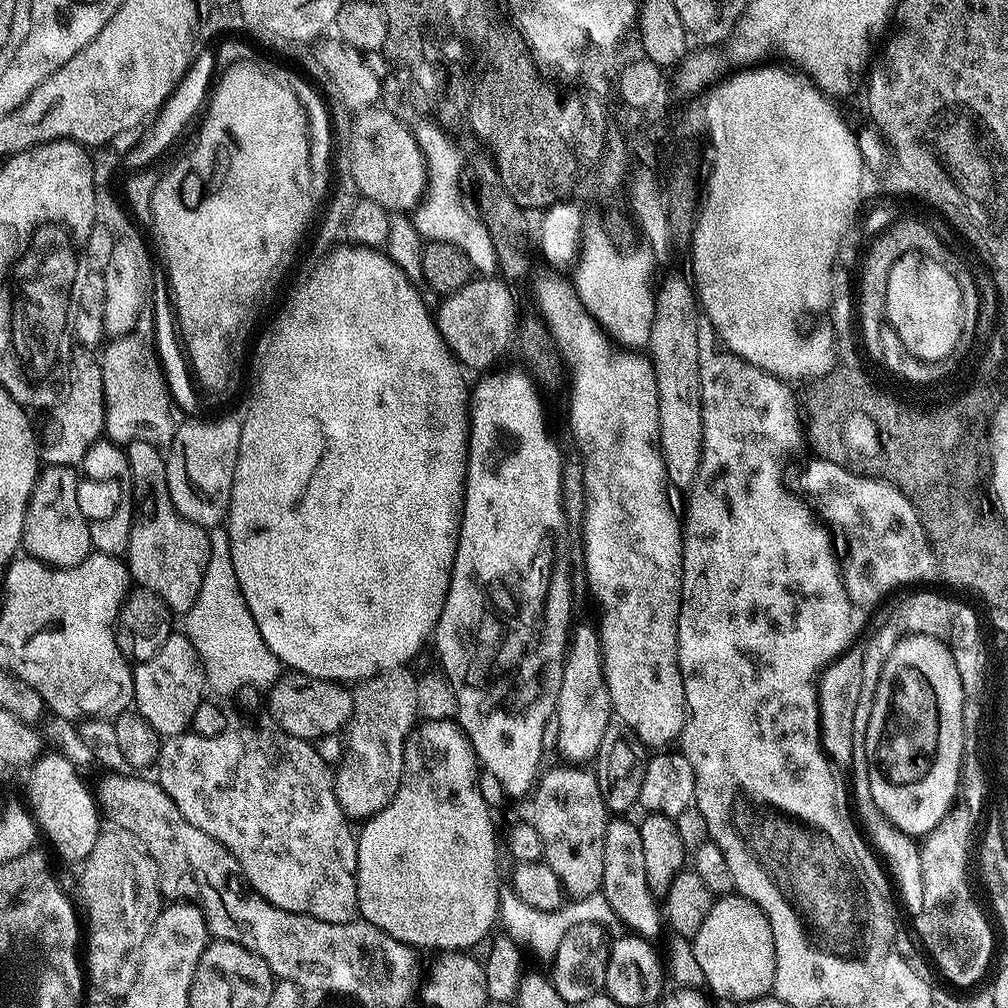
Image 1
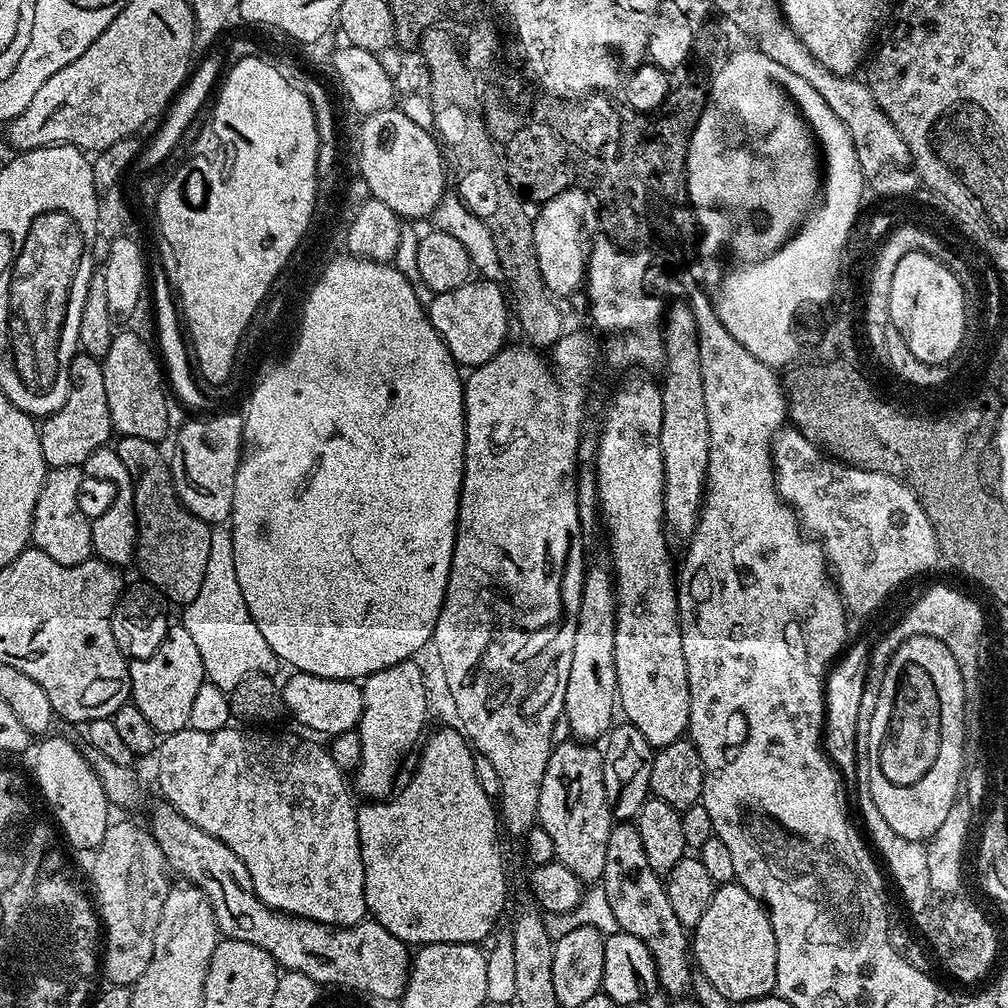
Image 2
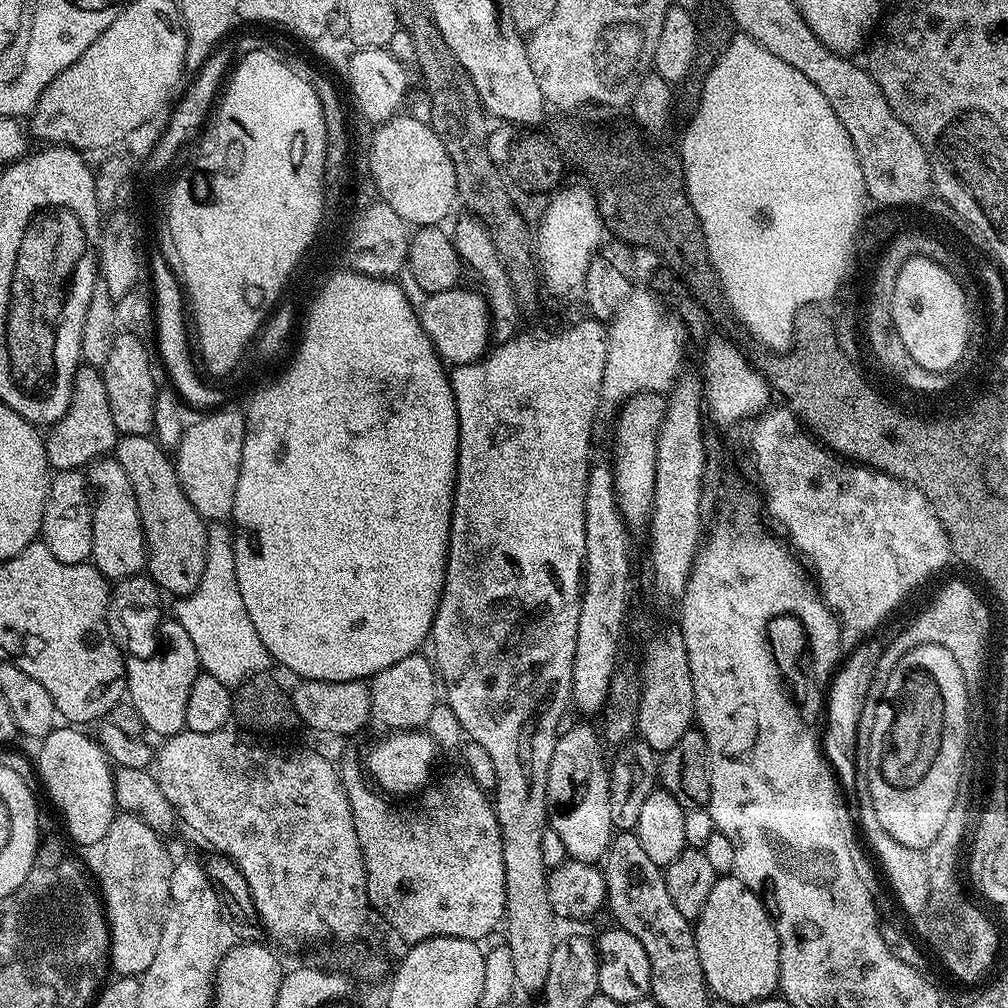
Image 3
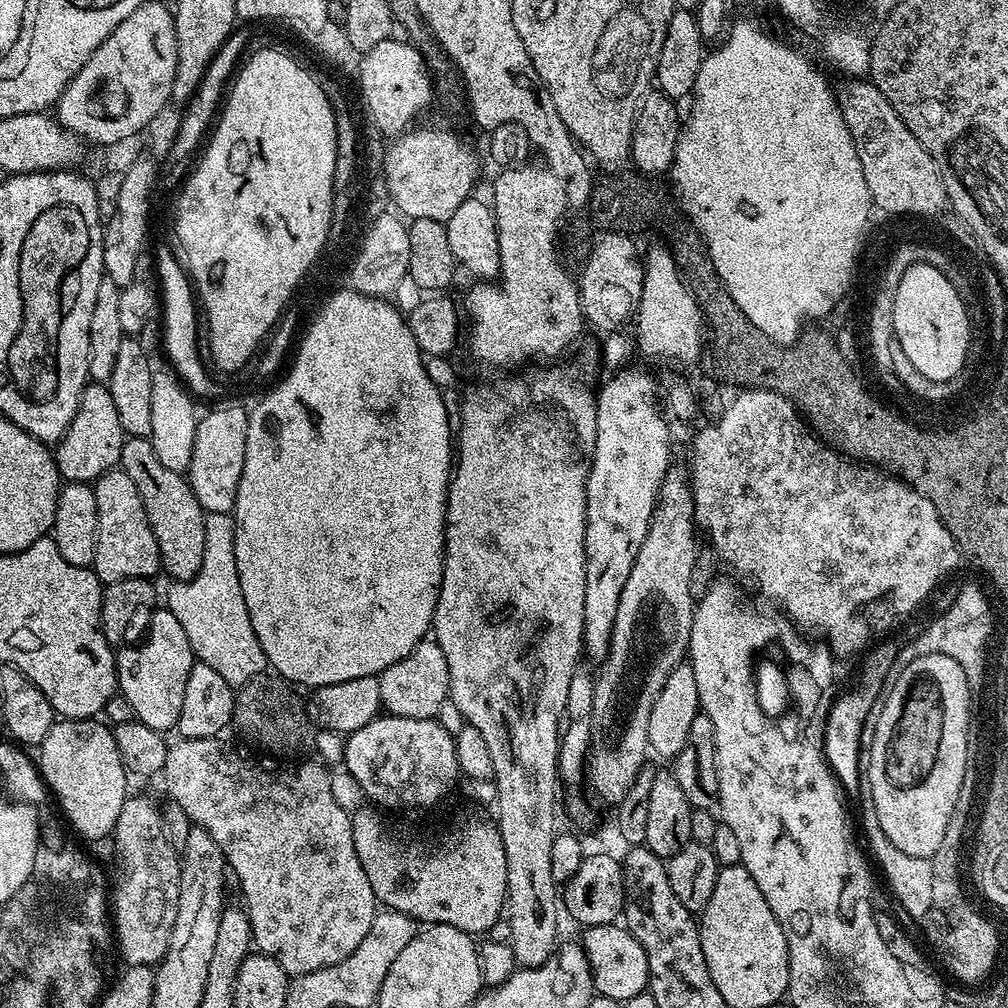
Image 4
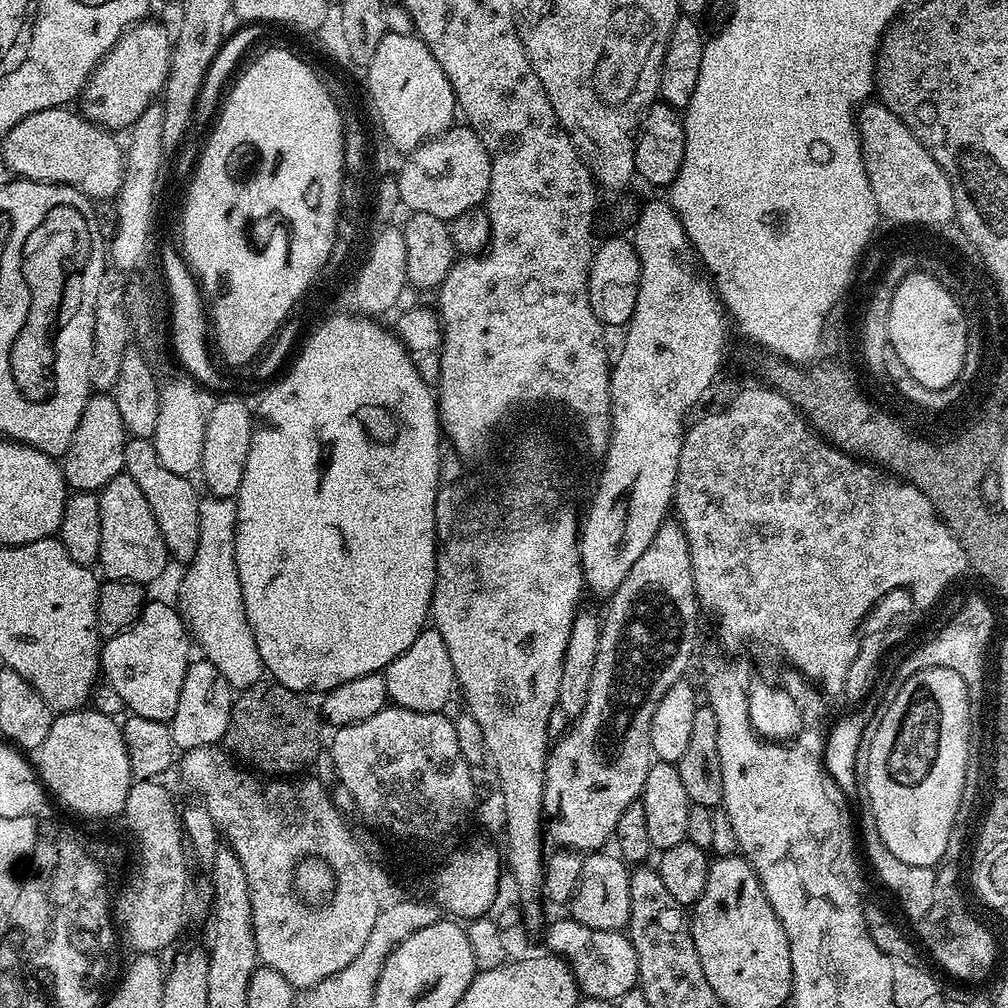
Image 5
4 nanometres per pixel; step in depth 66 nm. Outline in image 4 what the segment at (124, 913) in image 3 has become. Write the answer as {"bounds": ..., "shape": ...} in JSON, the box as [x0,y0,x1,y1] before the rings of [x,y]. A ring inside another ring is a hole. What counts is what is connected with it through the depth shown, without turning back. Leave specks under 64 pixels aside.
{"bounds":[110,794,180,966],"shape":[[[136,794],[129,795],[122,806],[122,814],[118,814],[118,822],[116,823],[116,831],[114,833],[114,841],[116,840],[116,889],[111,889],[110,892],[110,912],[114,917],[114,940],[118,945],[118,952],[124,955],[124,964],[131,966],[133,964],[147,964],[155,966],[164,959],[168,943],[170,942],[170,934],[174,926],[174,918],[176,917],[176,907],[178,906],[178,894],[180,893],[180,865],[174,859],[174,853],[170,846],[170,842],[164,837],[163,818],[161,816],[161,809],[156,809],[156,804],[148,796],[136,796]]]}

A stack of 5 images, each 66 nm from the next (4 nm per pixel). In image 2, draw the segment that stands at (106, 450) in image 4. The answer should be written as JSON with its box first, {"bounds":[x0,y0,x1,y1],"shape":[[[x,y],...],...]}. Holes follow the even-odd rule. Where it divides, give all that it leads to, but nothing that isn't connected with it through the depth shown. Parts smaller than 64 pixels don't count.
{"bounds":[39,351,114,468],"shape":[[[77,351],[76,357],[70,362],[66,402],[39,425],[42,458],[48,468],[83,466],[94,450],[105,447],[113,439],[114,429],[110,406],[106,402],[103,369],[104,365],[97,357],[88,356],[82,351]]]}

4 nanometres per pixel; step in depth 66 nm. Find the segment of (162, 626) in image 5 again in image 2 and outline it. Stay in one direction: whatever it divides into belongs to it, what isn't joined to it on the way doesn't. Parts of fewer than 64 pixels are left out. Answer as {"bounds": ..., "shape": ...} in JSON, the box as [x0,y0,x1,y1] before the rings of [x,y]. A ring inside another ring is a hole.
{"bounds":[128,626,206,734],"shape":[[[183,626],[169,627],[162,646],[150,658],[134,660],[129,663],[128,673],[132,683],[131,703],[146,714],[146,722],[157,734],[177,732],[188,727],[190,710],[194,706],[194,697],[206,682],[202,654],[198,654],[198,646],[194,646],[194,638],[190,638],[190,630]]]}

